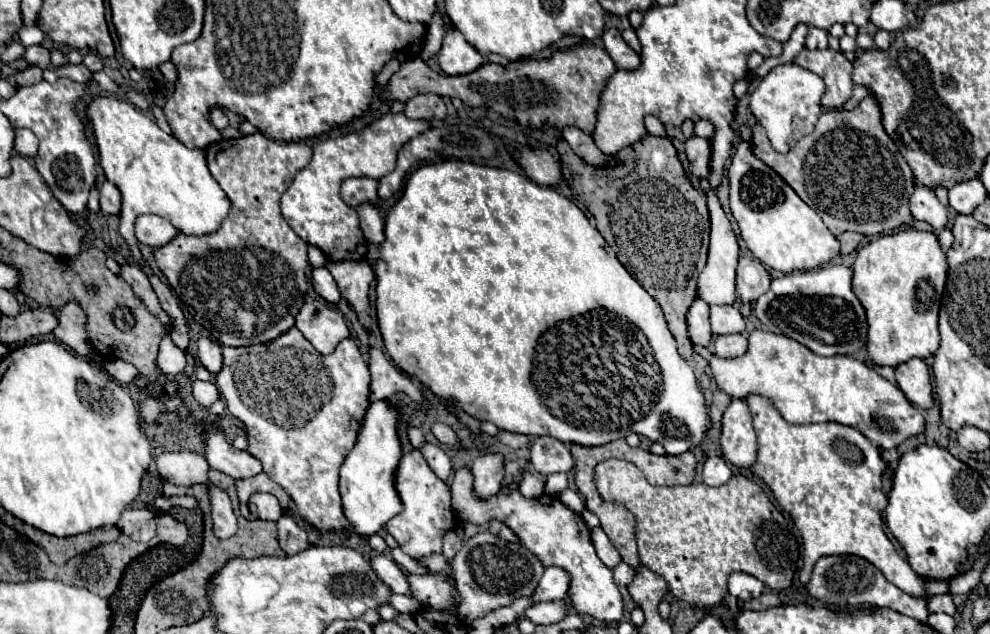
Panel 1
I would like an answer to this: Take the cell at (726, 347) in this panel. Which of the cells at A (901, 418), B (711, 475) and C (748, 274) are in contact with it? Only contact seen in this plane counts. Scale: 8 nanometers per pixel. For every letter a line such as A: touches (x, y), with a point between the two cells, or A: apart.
A: touches (738, 356)
B: apart
C: apart

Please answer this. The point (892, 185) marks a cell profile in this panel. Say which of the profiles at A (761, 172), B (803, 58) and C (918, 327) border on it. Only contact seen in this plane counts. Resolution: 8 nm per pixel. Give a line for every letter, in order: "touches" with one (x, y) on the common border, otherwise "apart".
A: touches (792, 188)
B: touches (832, 108)
C: touches (891, 231)

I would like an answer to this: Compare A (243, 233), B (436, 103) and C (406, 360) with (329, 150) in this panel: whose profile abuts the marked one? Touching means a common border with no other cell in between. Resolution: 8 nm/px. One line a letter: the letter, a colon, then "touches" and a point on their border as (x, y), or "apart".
A: touches (285, 191)
B: touches (415, 118)
C: touches (367, 250)

